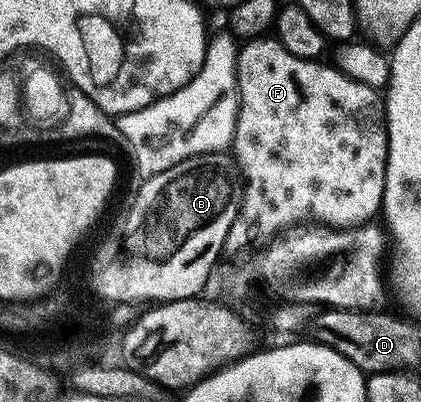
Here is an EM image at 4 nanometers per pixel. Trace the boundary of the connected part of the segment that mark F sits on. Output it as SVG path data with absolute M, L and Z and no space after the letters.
M259 37L243 42L236 51L234 74L238 88L238 120L234 130L232 154L238 161L238 168L242 170L244 180L244 194L242 209L238 213L237 221L230 230L233 242L246 243L257 235L273 236L291 225L297 224L306 214L310 214L319 224L331 225L333 228L351 228L358 224L367 223L375 218L384 197L384 181L386 180L386 162L388 161L388 133L386 132L386 108L379 92L375 88L357 83L343 75L337 66L325 67L325 62L313 59L301 59L288 53L285 45L274 37Z

